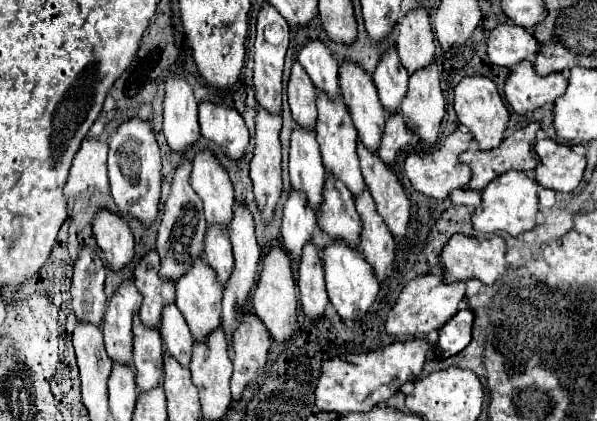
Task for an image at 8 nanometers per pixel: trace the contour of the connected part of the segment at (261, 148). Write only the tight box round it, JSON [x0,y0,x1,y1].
[250,106,282,222]

